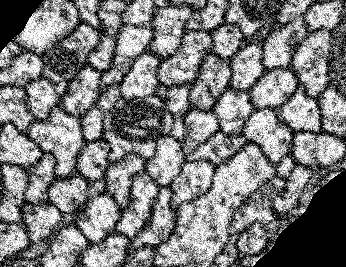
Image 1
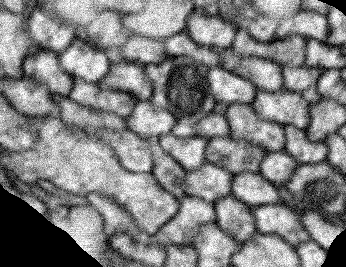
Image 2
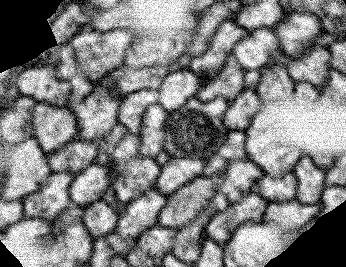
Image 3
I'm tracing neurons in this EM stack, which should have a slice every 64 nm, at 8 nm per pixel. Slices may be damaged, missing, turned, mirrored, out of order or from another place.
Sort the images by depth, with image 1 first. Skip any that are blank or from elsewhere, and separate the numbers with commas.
1, 2, 3

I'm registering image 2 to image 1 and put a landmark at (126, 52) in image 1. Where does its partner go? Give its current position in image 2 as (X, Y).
(253, 70)

